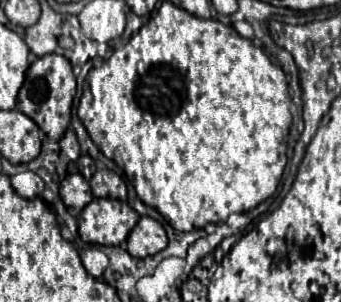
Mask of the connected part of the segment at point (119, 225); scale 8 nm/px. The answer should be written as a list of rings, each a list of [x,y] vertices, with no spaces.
[[[95,198],[79,214],[79,236],[87,244],[119,246],[137,220],[139,214],[127,202]]]

